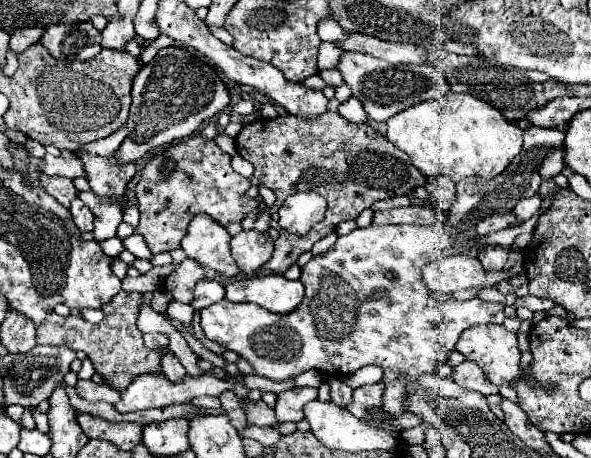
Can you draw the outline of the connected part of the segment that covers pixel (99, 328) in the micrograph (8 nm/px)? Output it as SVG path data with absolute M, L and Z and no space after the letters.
M121 290L109 304L103 306L105 320L99 324L91 324L79 316L63 318L57 314L49 314L49 318L37 328L37 342L51 346L67 346L71 350L83 350L91 358L95 370L107 380L107 384L111 384L115 390L125 390L125 386L129 386L133 378L141 374L163 374L161 354L169 350L167 346L149 350L143 344L143 334L141 330L137 330L141 304L143 294Z

